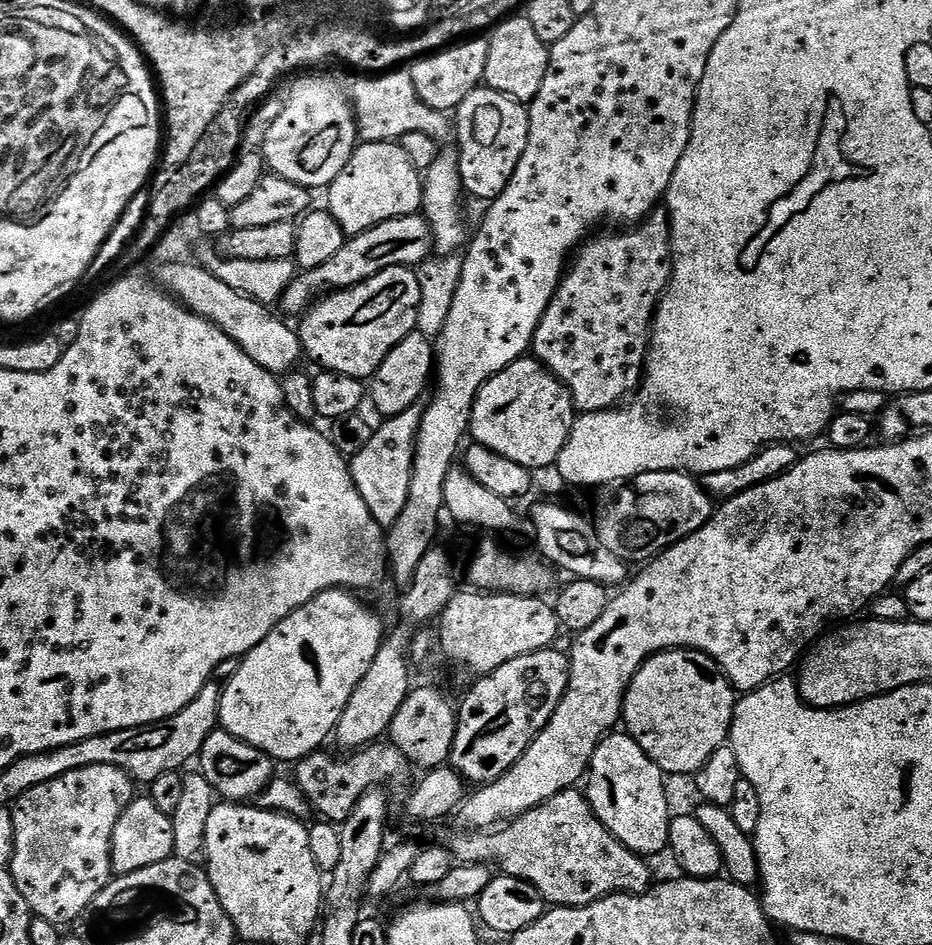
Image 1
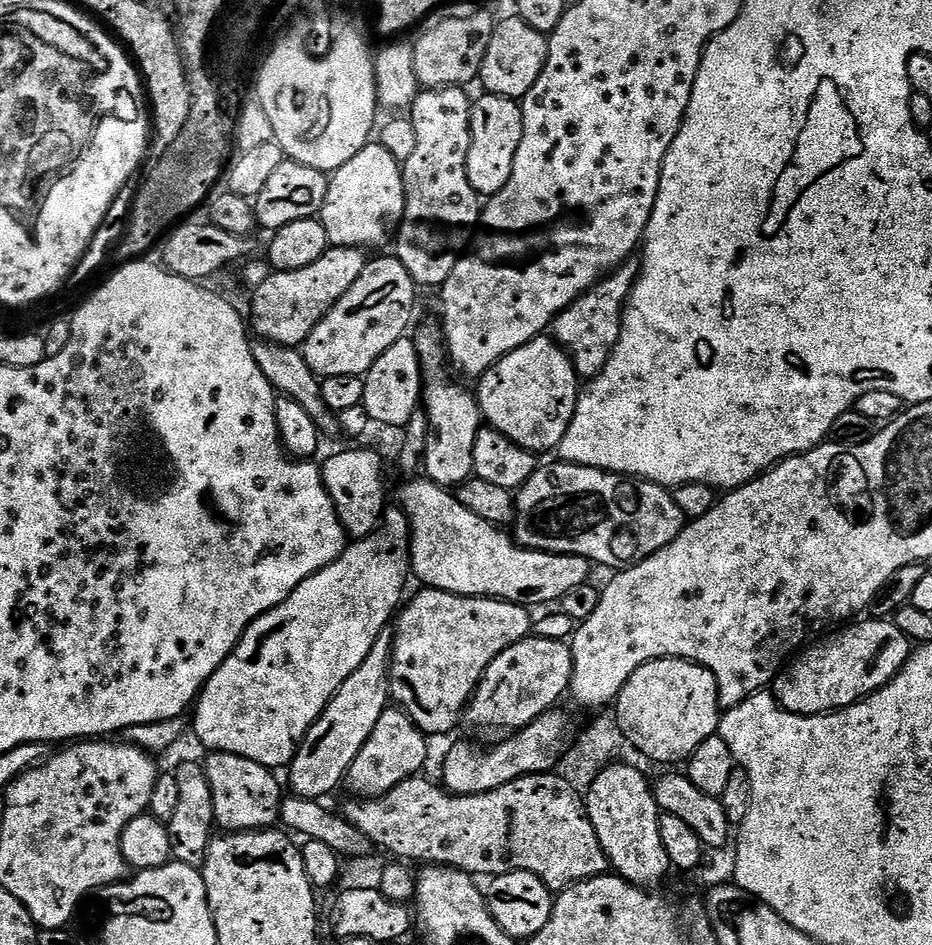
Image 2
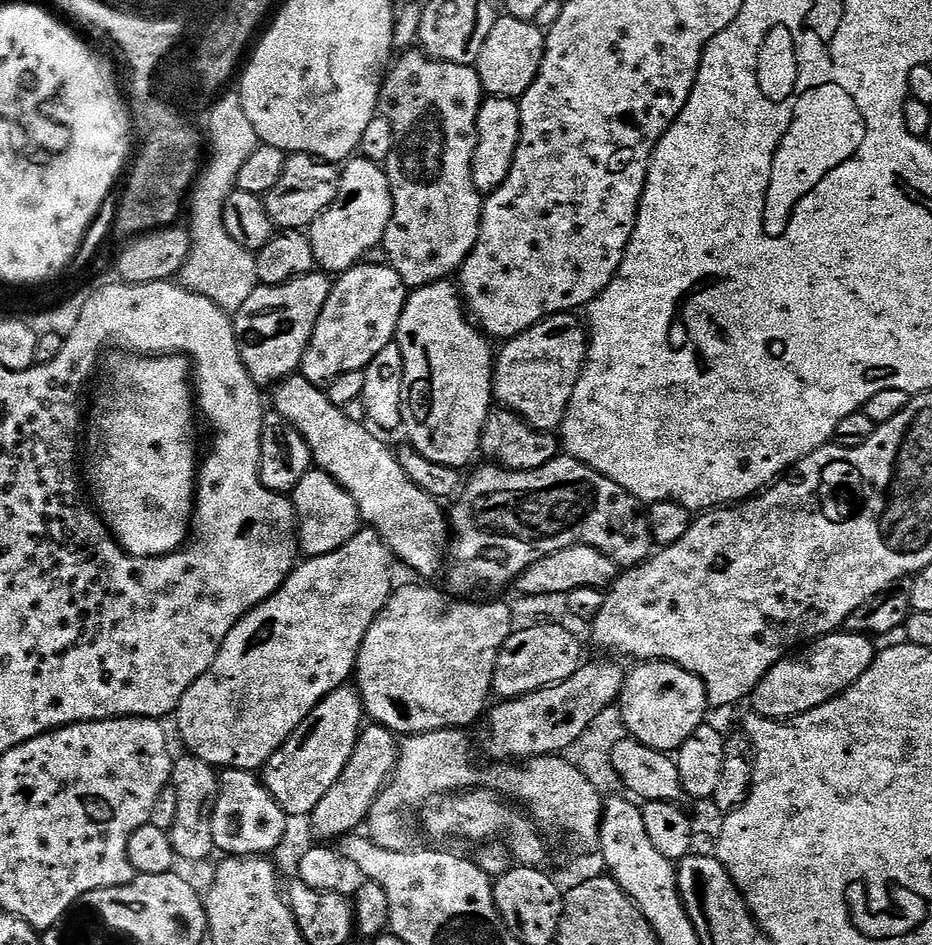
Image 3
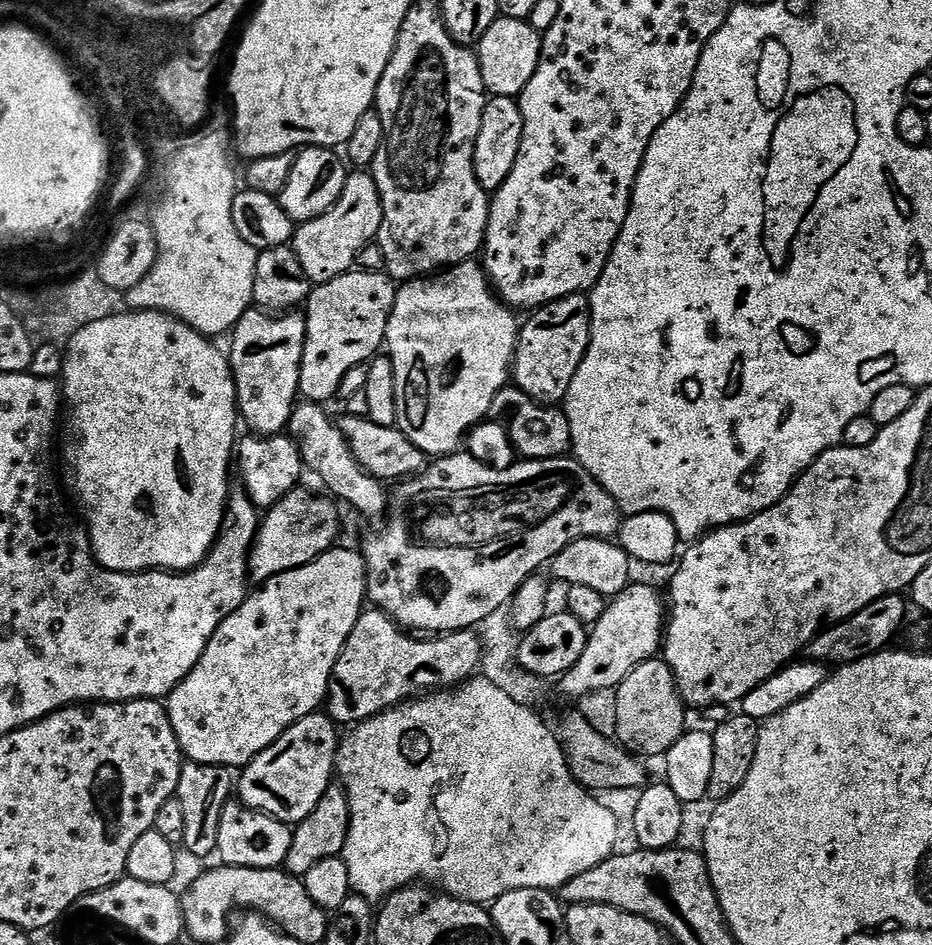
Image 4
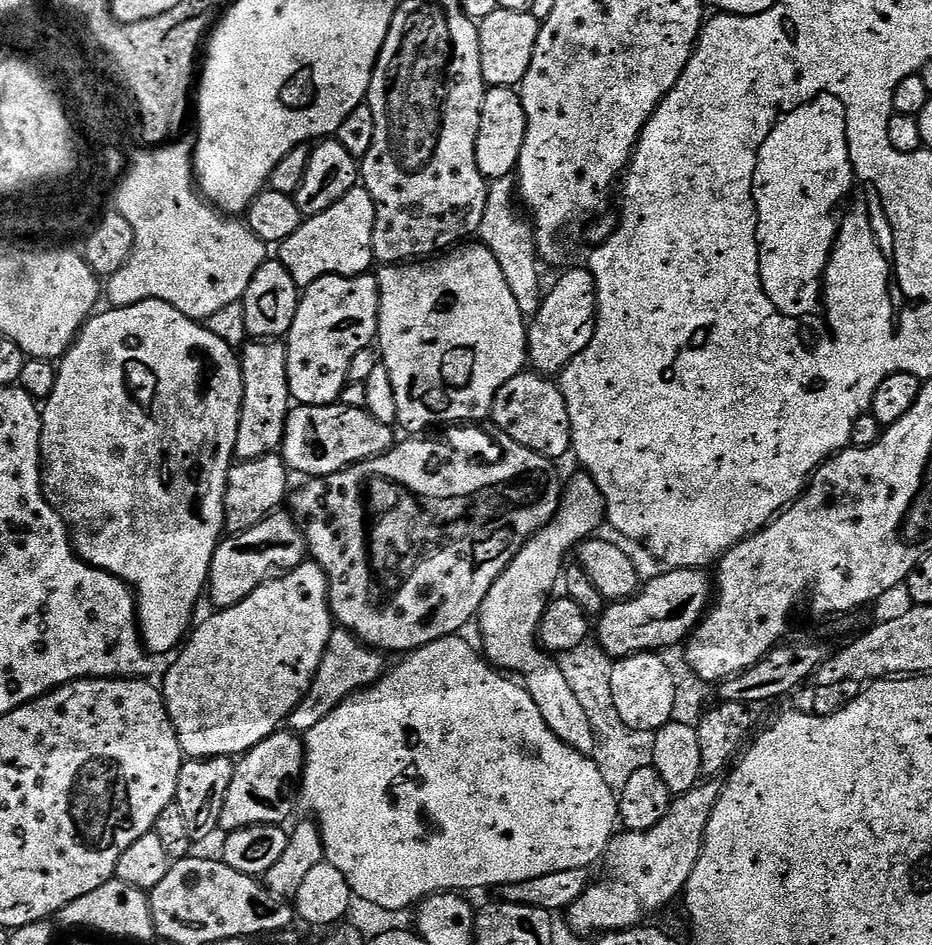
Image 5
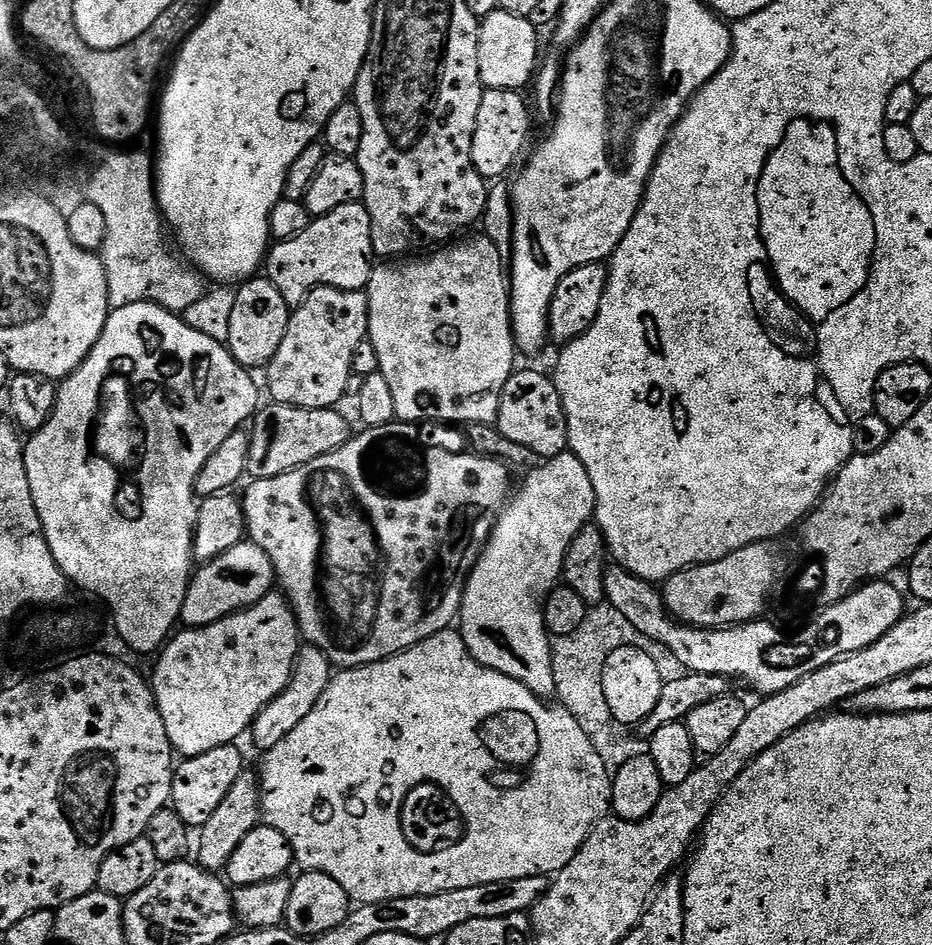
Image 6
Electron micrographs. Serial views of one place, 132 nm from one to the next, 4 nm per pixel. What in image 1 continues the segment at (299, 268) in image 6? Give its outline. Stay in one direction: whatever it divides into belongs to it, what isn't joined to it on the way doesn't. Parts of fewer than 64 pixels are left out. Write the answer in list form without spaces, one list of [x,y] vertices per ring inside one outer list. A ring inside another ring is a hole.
[[[364,142],[352,151],[350,162],[326,189],[327,211],[351,238],[394,218],[417,215],[424,207],[424,181],[410,166],[410,158],[398,142]]]

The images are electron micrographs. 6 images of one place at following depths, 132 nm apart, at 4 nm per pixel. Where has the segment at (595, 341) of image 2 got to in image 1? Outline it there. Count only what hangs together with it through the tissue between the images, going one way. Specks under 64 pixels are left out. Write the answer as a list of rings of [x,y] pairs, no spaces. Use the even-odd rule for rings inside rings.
[[[653,211],[643,222],[637,223],[627,230],[613,232],[616,232],[613,236],[593,235],[591,238],[585,239],[584,243],[580,245],[578,251],[571,257],[563,279],[560,281],[560,289],[554,294],[546,314],[542,314],[542,322],[532,339],[531,351],[534,353],[535,359],[539,360],[541,364],[545,364],[567,386],[568,393],[572,396],[572,403],[575,404],[577,413],[580,414],[607,412],[609,408],[615,408],[621,402],[627,401],[639,389],[644,361],[648,359],[648,341],[652,331],[652,317],[656,315],[656,305],[660,303],[664,289],[668,286],[668,280],[672,277],[672,238],[668,231],[667,211]]]

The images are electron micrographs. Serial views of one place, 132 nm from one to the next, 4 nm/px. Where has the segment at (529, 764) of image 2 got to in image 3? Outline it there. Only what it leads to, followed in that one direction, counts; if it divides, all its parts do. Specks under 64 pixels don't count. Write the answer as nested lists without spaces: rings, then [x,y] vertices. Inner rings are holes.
[[[600,658],[604,660],[596,660],[593,664],[588,664],[589,662],[581,663],[579,670],[574,673],[570,678],[566,678],[561,684],[552,684],[548,688],[539,688],[536,692],[531,692],[525,696],[518,696],[514,700],[504,700],[500,702],[500,705],[495,708],[495,706],[489,707],[486,712],[486,718],[481,719],[478,724],[478,729],[480,728],[480,744],[478,740],[478,748],[484,752],[488,752],[489,761],[492,762],[523,762],[526,760],[532,760],[535,756],[555,756],[557,754],[562,754],[571,743],[575,742],[576,739],[581,738],[583,732],[587,730],[588,727],[596,720],[598,720],[599,715],[602,714],[604,710],[608,707],[615,705],[620,698],[620,691],[624,685],[624,678],[626,675],[625,669],[620,669],[618,665],[615,664],[617,661],[612,658]]]

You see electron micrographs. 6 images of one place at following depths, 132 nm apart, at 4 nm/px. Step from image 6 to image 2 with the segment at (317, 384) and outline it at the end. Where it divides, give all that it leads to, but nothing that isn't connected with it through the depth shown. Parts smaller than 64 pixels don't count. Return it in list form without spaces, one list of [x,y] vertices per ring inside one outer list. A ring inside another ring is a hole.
[[[395,255],[369,259],[362,274],[358,274],[358,282],[354,282],[354,286],[342,294],[340,301],[325,314],[322,322],[318,322],[310,338],[303,344],[302,351],[310,370],[321,378],[334,374],[363,376],[370,370],[370,366],[374,366],[374,362],[378,362],[378,358],[382,358],[382,354],[386,354],[386,350],[390,350],[390,346],[394,346],[394,342],[405,339],[407,332],[404,331],[408,327],[413,327],[412,311],[416,308],[416,292],[418,286],[410,278],[406,266],[402,266]]]

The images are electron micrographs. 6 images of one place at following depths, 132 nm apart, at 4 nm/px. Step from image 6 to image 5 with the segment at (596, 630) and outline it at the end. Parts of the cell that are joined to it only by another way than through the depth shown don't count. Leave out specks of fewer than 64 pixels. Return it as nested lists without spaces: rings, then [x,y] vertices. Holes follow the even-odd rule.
[[[587,640],[574,650],[561,653],[558,659],[566,682],[569,683],[569,687],[573,688],[573,693],[577,695],[582,710],[587,713],[587,720],[595,730],[594,759],[599,769],[602,770],[603,780],[613,791],[619,792],[637,770],[651,767],[656,734],[648,731],[635,731],[622,722],[618,710],[614,707],[613,690],[610,685],[614,662],[600,645]]]

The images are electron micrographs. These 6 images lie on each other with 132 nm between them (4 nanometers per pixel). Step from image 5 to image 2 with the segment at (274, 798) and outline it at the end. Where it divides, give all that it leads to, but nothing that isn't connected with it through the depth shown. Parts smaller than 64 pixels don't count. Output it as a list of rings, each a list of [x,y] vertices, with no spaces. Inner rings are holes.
[[[388,634],[374,642],[374,650],[370,650],[366,662],[362,662],[362,666],[358,666],[358,670],[354,670],[346,682],[342,682],[326,710],[306,734],[287,773],[292,783],[291,791],[295,795],[304,796],[308,800],[320,800],[328,798],[324,796],[330,795],[339,784],[341,787],[345,783],[354,758],[358,758],[358,750],[366,746],[366,738],[374,734],[378,718],[382,718],[385,708],[389,707],[388,672],[392,669],[392,642],[393,637]]]

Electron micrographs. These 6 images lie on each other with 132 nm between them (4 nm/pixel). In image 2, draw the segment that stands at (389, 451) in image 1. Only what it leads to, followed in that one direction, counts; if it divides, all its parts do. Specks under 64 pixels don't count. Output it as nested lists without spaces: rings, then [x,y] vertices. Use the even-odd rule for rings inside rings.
[[[368,448],[336,452],[328,461],[323,461],[322,471],[324,485],[336,506],[336,513],[345,533],[352,540],[363,540],[376,531],[385,519],[384,507],[388,504],[388,492],[384,489],[383,458]]]

